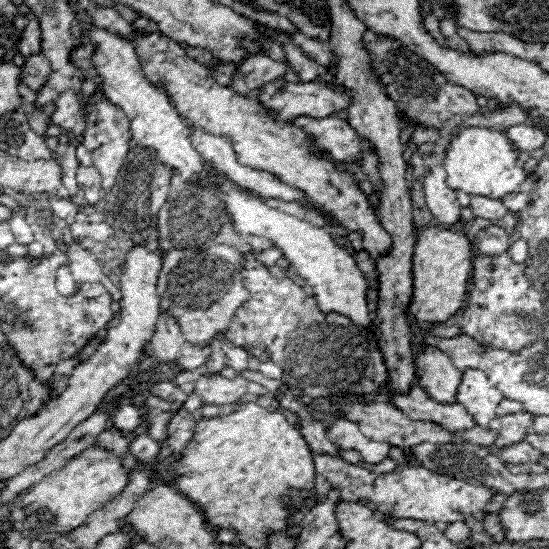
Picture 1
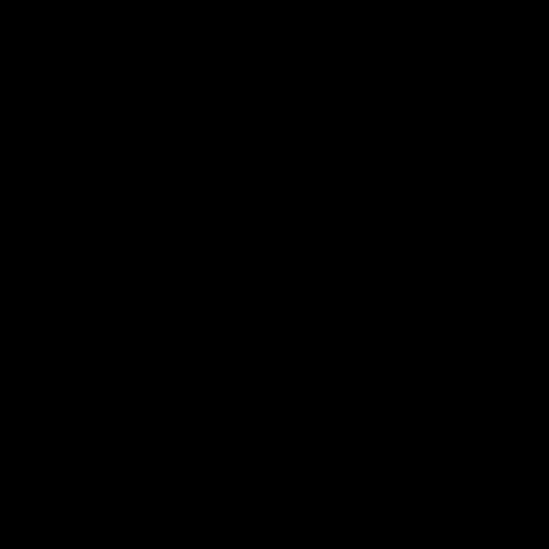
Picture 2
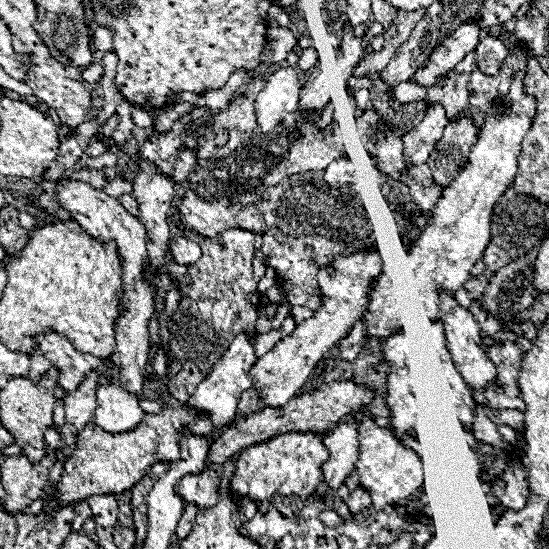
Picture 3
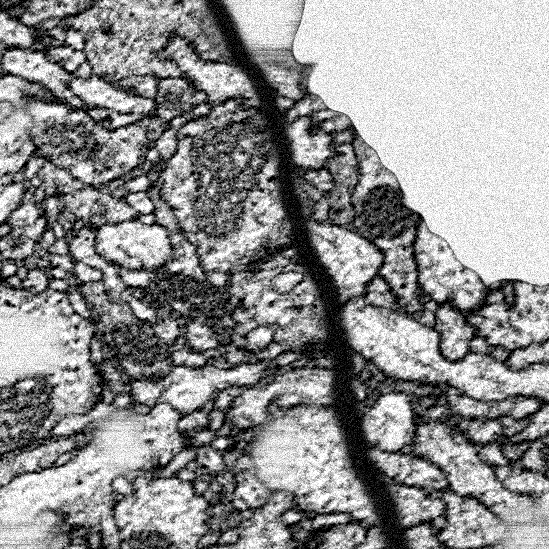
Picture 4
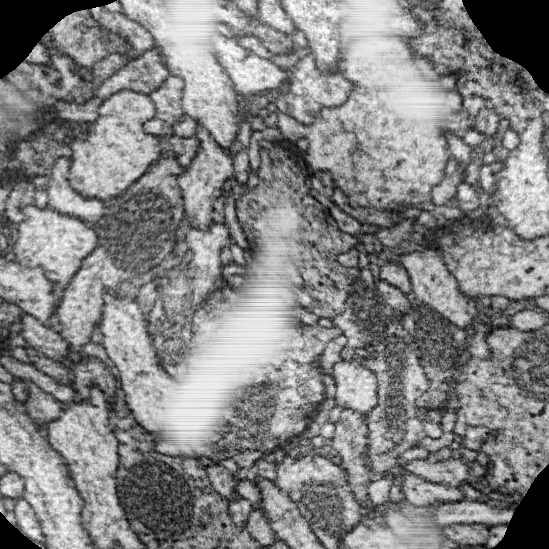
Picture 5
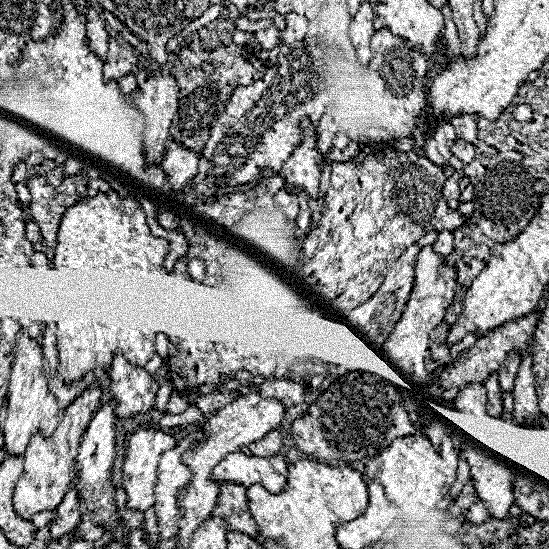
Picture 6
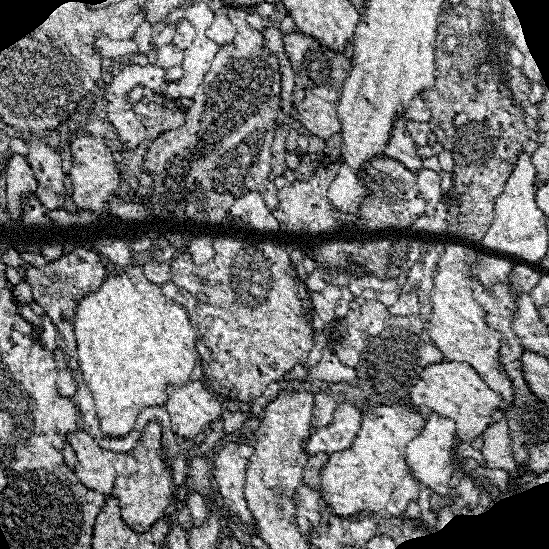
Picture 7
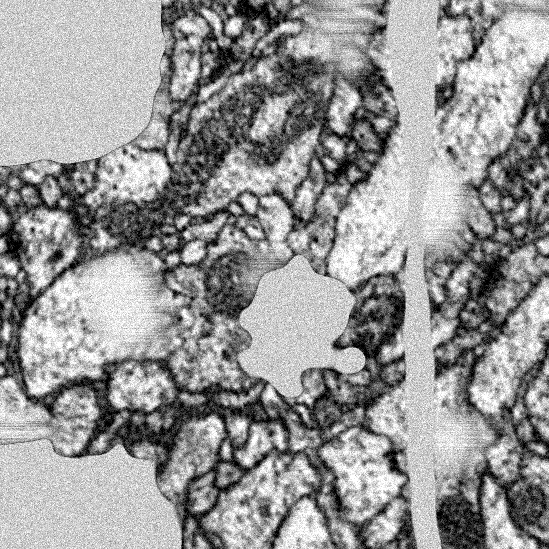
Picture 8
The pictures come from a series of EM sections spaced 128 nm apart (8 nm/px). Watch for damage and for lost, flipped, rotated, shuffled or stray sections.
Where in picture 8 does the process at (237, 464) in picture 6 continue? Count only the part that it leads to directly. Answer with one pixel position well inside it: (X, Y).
(262, 438)

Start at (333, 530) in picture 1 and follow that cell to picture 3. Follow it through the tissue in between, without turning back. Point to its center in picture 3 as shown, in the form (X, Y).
(56, 352)

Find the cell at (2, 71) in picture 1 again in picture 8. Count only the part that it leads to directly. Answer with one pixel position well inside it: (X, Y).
(450, 40)

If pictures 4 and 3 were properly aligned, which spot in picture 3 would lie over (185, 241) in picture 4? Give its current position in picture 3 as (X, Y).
(289, 184)

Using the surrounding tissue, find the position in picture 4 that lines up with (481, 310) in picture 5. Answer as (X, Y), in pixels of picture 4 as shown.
(112, 400)

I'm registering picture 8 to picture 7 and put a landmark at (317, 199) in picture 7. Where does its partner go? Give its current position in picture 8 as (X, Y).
(345, 197)

